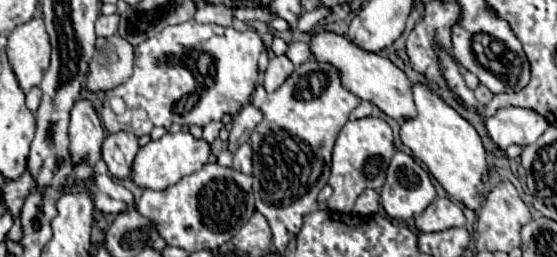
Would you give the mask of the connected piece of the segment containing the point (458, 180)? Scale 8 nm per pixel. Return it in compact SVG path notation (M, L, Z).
M414 83L412 95L416 103L416 117L400 123L402 143L428 167L450 197L462 201L468 209L480 207L484 199L482 175L486 171L486 149L482 147L480 135L442 97L432 93L428 85Z

